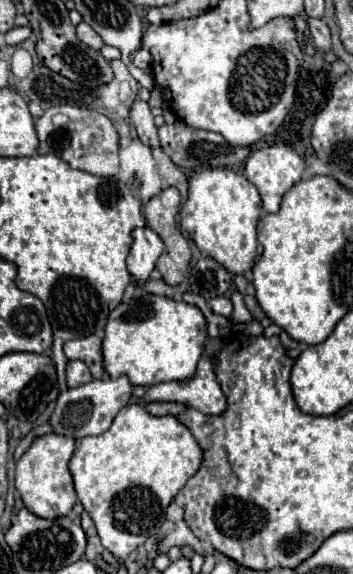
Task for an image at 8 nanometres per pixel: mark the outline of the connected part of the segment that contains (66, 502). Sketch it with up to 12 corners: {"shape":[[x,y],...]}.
{"shape":[[38,436],[16,464],[30,512],[66,516],[76,498],[72,436]]}

